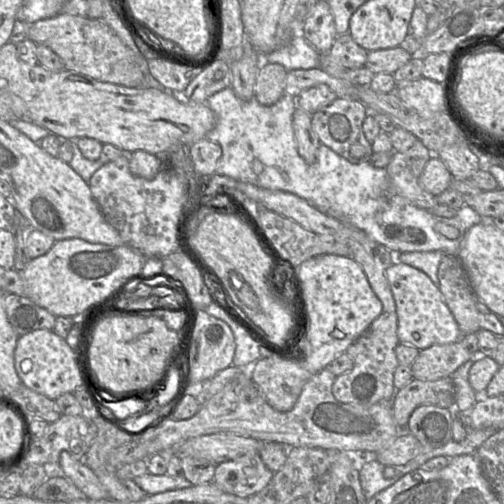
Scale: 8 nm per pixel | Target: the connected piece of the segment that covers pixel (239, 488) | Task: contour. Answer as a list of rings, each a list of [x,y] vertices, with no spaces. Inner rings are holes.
[[[249,453],[216,465],[212,482],[224,492],[248,498],[263,490],[273,475],[259,453]]]

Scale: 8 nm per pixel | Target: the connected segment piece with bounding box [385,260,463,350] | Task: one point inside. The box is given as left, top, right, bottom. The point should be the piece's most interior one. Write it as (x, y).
(424, 319)

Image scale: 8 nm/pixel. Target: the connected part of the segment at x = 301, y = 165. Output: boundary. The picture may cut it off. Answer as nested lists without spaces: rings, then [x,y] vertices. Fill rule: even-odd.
[[[231,87],[216,92],[206,100],[207,106],[216,116],[216,124],[205,138],[221,146],[222,156],[217,163],[215,174],[226,175],[237,181],[255,186],[292,193],[321,212],[364,231],[374,241],[384,245],[394,254],[404,252],[442,251],[446,255],[457,256],[465,233],[474,225],[484,221],[473,207],[464,205],[453,218],[437,217],[430,210],[414,206],[399,196],[390,183],[387,170],[376,168],[370,162],[353,164],[329,147],[320,144],[314,163],[307,163],[298,153],[292,126],[293,113],[297,108],[296,98],[284,93],[273,105],[262,105],[256,99],[240,100]],[[437,222],[452,225],[459,230],[459,236],[449,239],[435,231]]]

